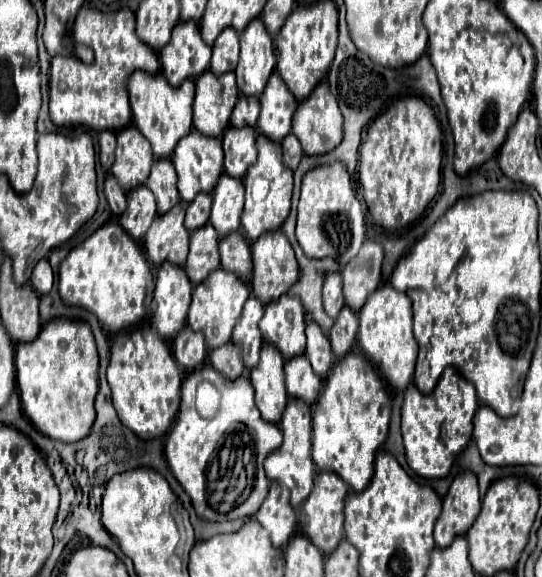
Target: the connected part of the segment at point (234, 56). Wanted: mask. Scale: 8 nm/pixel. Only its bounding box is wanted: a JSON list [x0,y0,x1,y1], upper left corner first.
[210,29,240,77]

